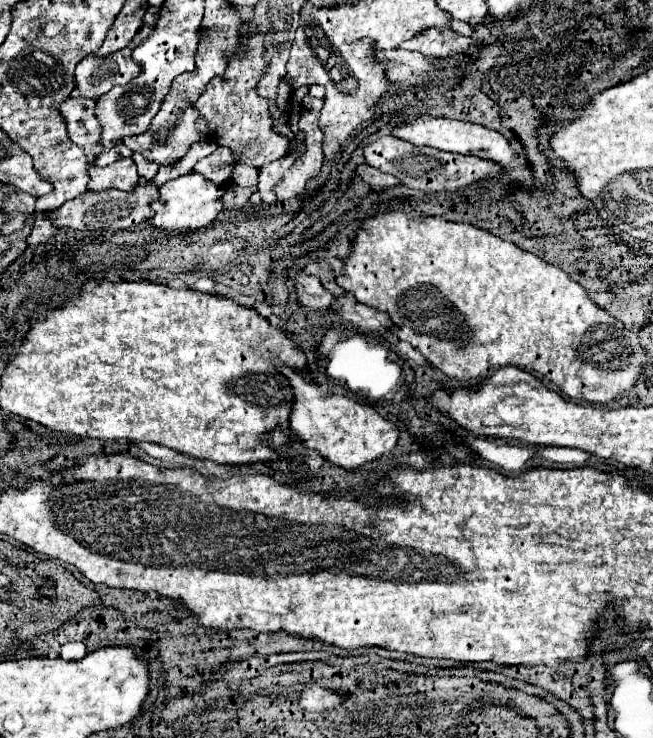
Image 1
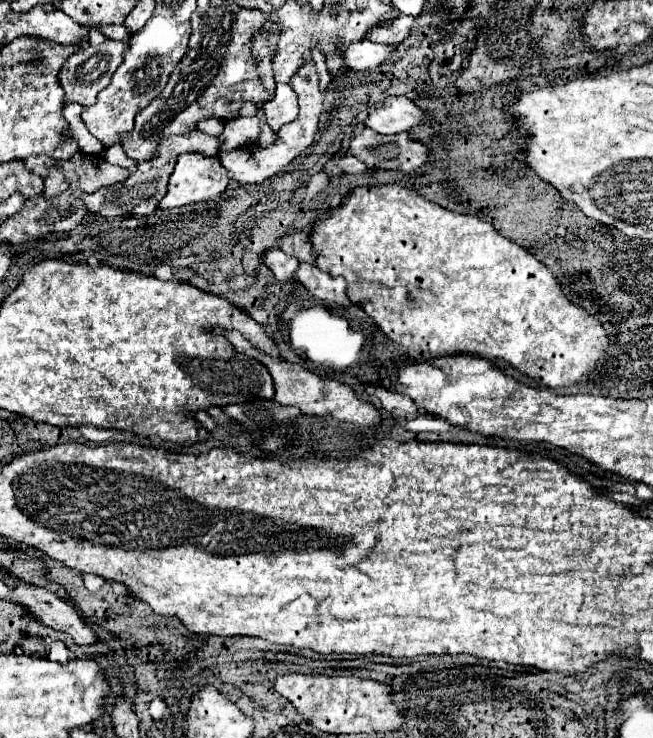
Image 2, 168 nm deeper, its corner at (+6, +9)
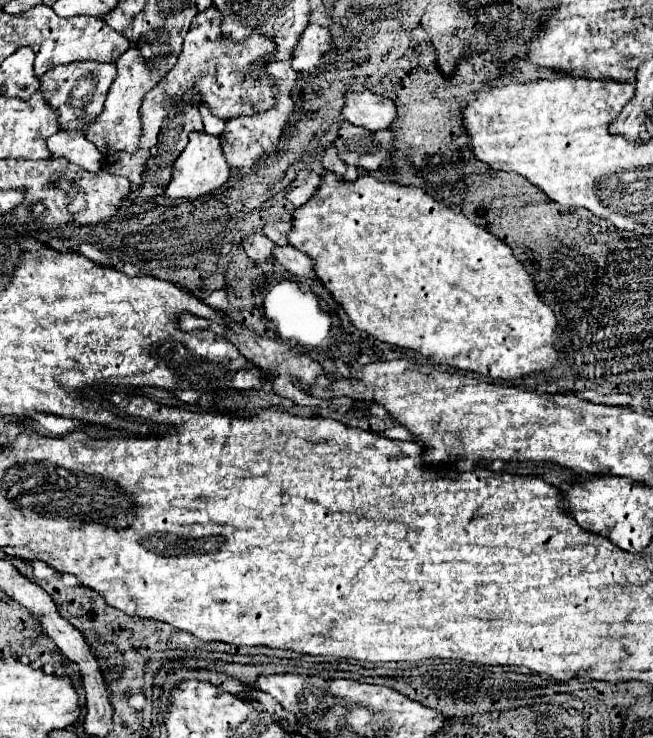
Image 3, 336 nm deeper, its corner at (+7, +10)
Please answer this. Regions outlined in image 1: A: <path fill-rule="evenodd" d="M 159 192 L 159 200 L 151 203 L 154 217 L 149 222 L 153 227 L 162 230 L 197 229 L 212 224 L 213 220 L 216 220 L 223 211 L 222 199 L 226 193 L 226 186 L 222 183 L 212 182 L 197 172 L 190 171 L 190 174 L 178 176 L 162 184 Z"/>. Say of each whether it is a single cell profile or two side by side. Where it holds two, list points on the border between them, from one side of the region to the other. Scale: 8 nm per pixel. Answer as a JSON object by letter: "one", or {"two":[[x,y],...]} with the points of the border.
{"A":"one"}

